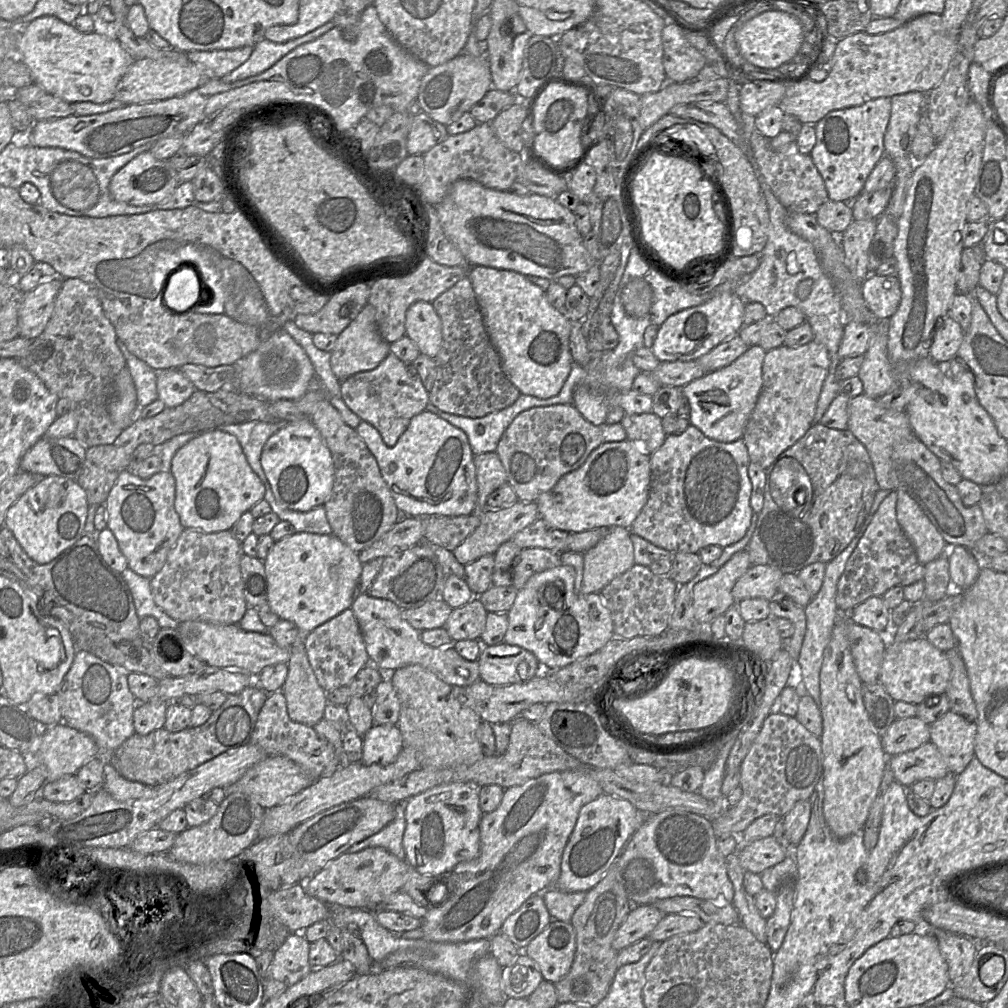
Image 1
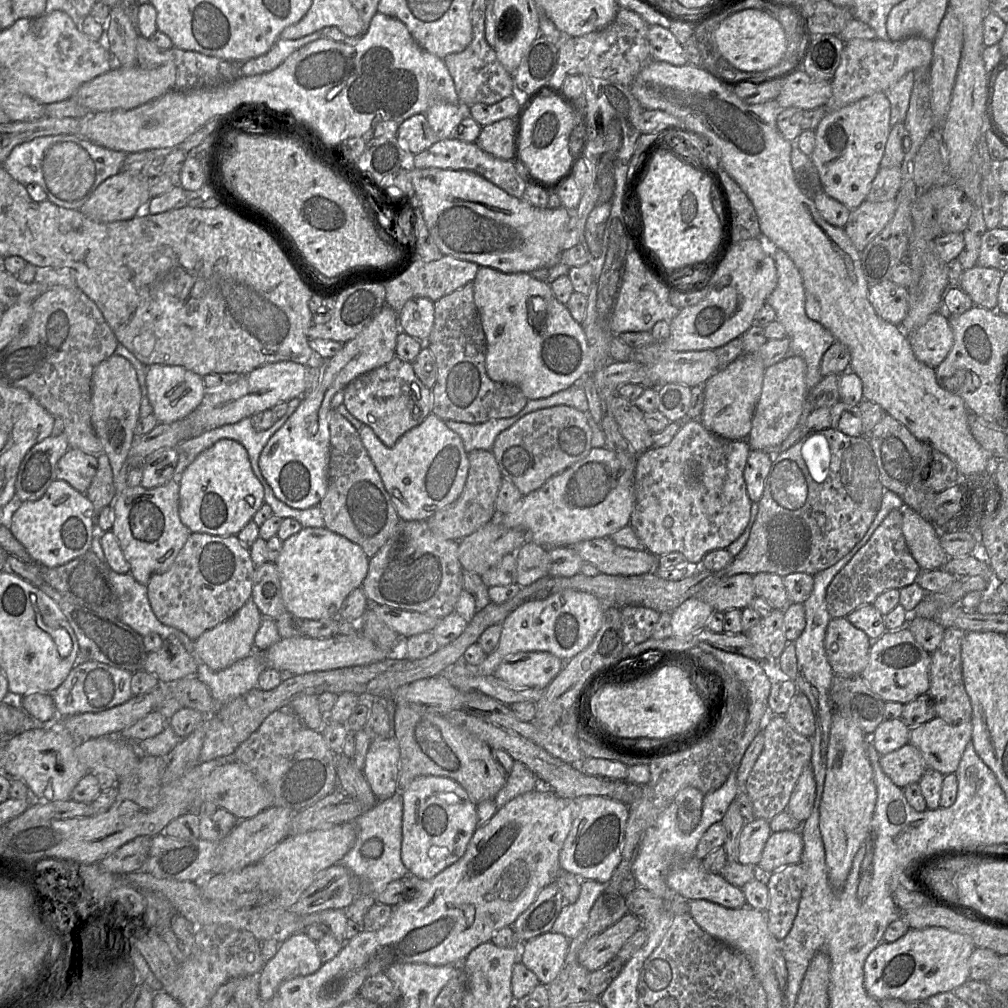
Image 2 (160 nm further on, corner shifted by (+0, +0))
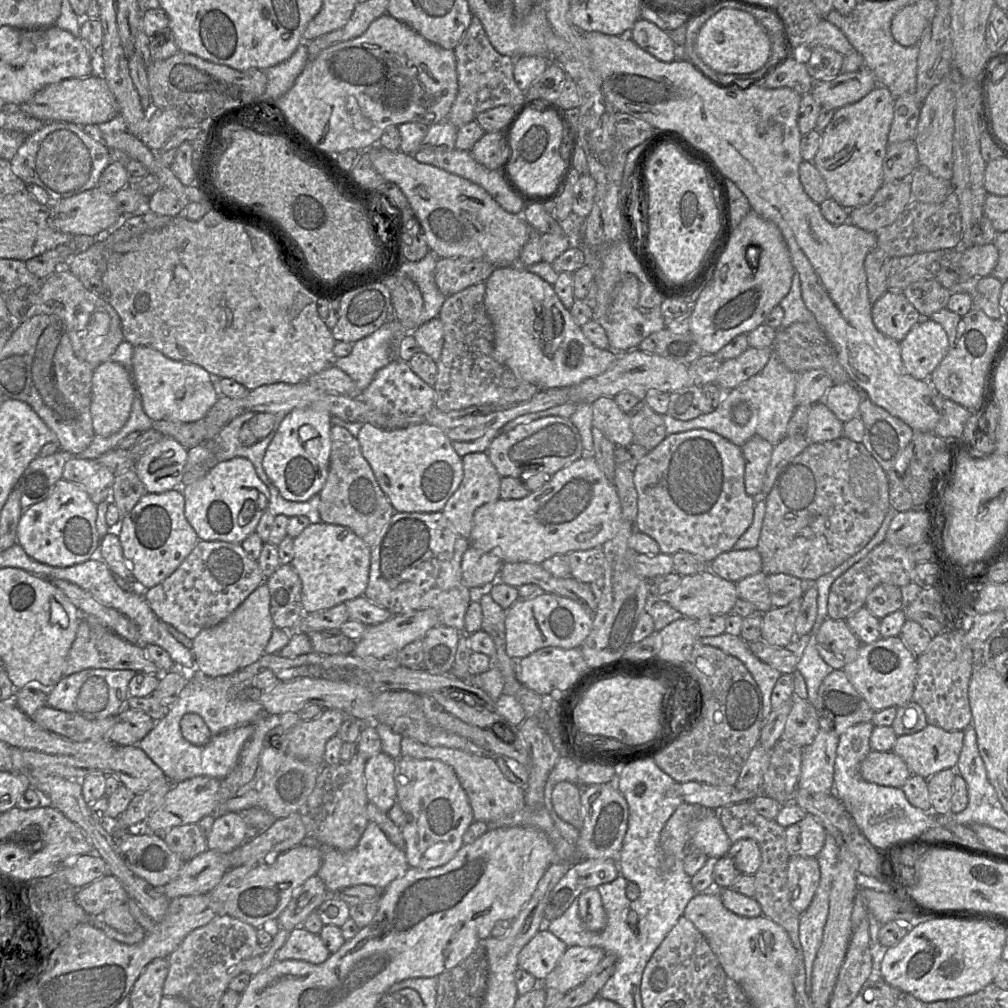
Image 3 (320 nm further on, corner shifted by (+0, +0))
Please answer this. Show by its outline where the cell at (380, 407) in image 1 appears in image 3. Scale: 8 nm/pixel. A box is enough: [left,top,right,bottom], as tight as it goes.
[356,359,435,425]

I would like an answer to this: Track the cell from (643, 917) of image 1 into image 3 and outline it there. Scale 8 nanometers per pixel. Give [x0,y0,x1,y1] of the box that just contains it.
[540,947,605,994]

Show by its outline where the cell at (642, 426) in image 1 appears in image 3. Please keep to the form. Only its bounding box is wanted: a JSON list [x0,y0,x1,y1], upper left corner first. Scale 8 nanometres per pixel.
[591,397,633,446]

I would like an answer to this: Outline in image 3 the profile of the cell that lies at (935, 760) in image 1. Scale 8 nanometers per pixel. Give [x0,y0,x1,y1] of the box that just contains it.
[859,750,912,788]

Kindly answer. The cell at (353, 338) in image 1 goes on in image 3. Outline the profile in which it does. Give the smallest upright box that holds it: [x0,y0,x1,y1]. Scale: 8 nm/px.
[263,407,331,502]

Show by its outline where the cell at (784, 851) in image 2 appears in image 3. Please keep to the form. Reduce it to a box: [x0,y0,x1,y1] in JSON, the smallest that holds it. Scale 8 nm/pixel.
[785,814,827,857]

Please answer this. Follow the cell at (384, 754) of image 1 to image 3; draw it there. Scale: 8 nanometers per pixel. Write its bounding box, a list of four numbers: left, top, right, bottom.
[365,752,397,813]

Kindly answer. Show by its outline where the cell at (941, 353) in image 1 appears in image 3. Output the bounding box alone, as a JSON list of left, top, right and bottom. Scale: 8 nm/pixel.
[900,318,948,380]

